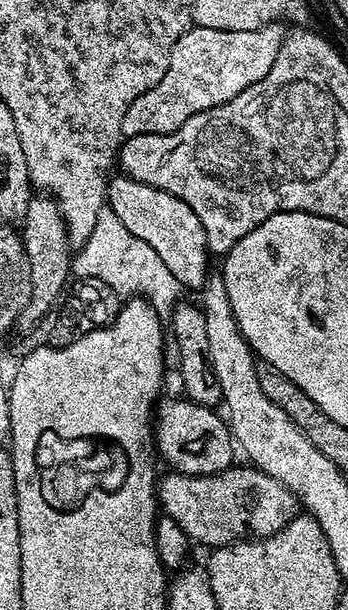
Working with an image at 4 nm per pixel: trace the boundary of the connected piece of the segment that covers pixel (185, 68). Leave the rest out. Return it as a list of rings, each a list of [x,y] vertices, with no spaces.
[[[275,20],[244,32],[191,25],[171,48],[170,63],[160,84],[145,90],[124,112],[123,135],[167,134],[196,116],[196,112],[224,104],[244,92],[244,88],[256,84],[270,71],[276,52],[282,47],[284,29],[280,23]]]

